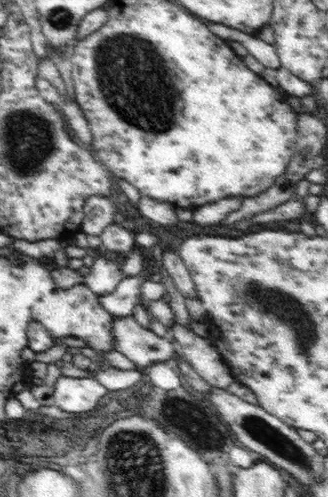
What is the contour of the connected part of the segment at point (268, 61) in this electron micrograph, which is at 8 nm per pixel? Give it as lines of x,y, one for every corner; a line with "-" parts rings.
214,24
212,32
216,32
216,36
224,36
228,40
240,42
265,68
277,70
281,68
281,62
274,45
267,44
257,35
244,34
240,30
234,30
234,28
228,28
228,26
222,26
222,24

